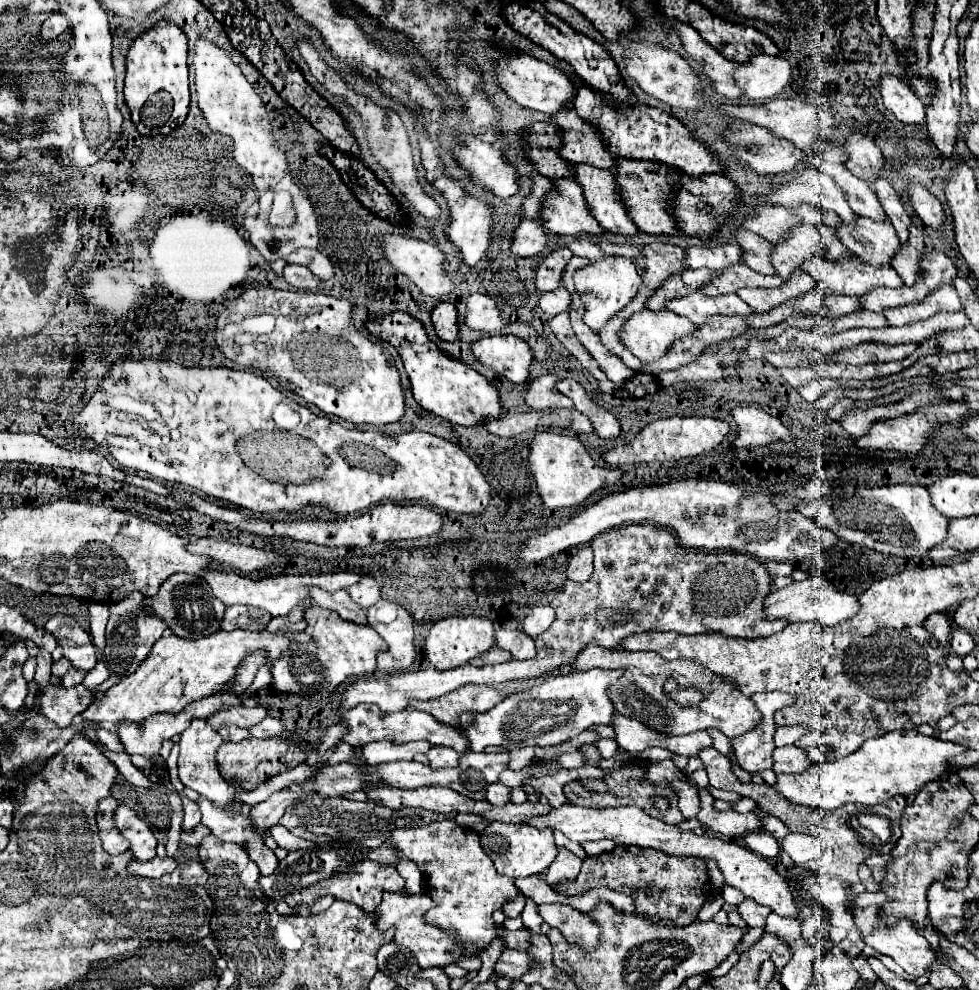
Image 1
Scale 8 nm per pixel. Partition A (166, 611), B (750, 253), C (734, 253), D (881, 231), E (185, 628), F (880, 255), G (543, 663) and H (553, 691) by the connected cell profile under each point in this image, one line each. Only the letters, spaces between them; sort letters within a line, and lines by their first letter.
A E
B
C
D F
G
H

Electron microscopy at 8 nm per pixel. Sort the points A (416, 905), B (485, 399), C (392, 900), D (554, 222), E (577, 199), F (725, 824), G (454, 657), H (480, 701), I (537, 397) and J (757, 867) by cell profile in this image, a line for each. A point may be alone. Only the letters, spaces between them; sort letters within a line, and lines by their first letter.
A C
B
D E
F
G
H
I
J

